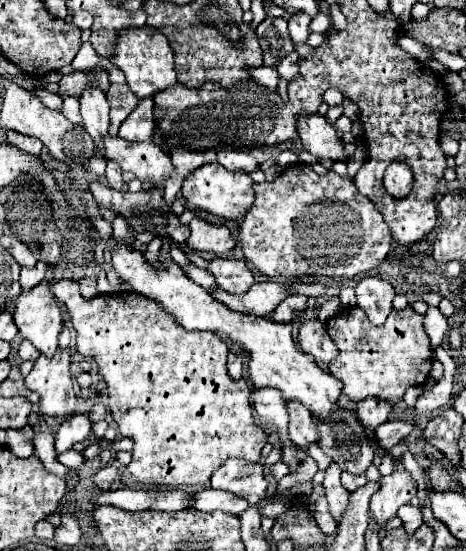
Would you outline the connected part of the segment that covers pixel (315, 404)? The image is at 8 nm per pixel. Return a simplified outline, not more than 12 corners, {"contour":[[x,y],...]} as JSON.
{"contour":[[120,244],[112,266],[186,330],[250,352],[254,388],[274,386],[328,422],[342,382],[292,338],[206,296],[162,246],[162,270]]}

